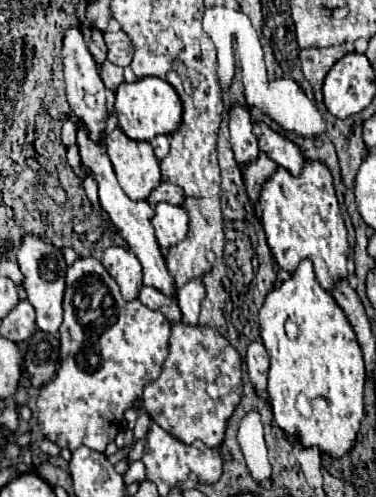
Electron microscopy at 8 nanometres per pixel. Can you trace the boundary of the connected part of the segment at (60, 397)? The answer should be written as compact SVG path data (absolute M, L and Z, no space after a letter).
M86 257L86 259L76 259L76 263L72 267L68 267L66 271L66 293L64 293L64 321L62 321L62 327L60 327L60 367L58 367L58 373L56 377L44 385L40 389L40 395L38 395L38 427L40 431L44 433L46 439L58 443L60 447L68 447L70 451L76 451L80 445L86 445L94 451L100 451L104 453L106 445L110 441L114 441L118 429L122 427L122 415L126 409L132 409L134 405L134 399L136 397L142 397L142 389L148 381L154 381L160 371L162 371L162 365L168 357L168 337L170 337L170 321L160 313L160 311L152 311L148 309L146 305L142 305L138 299L134 301L124 301L122 295L120 295L120 289L118 289L118 283L114 281L114 277L104 269L104 265L92 257Z

